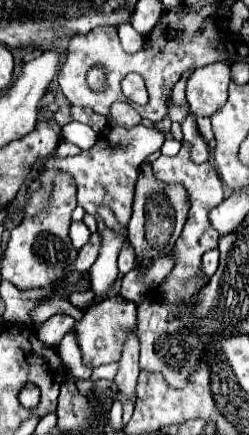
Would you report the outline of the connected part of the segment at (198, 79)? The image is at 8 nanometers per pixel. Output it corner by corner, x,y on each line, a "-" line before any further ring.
225,62
197,68
187,80
187,102
195,116
211,118
227,100
231,70

